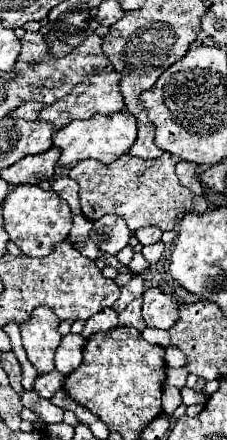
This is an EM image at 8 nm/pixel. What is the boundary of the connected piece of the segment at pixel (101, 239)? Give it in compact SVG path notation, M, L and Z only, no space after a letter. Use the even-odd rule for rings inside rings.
M105 215L93 221L93 229L89 233L89 237L95 241L99 251L111 257L115 257L127 245L129 235L131 235L129 227L117 215Z

